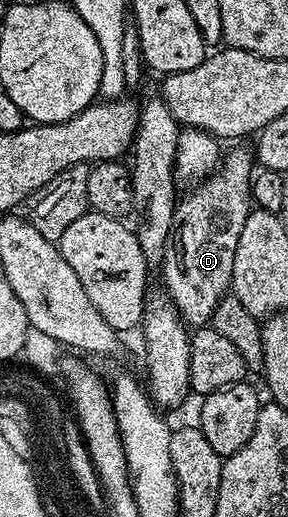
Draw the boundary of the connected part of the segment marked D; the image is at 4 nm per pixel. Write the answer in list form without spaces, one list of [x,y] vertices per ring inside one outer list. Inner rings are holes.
[[[245,145],[235,146],[235,150],[221,155],[218,166],[206,178],[177,199],[170,237],[162,254],[164,293],[190,328],[207,325],[216,304],[230,290],[236,243],[252,209],[250,184],[256,173],[256,158],[242,147]]]

